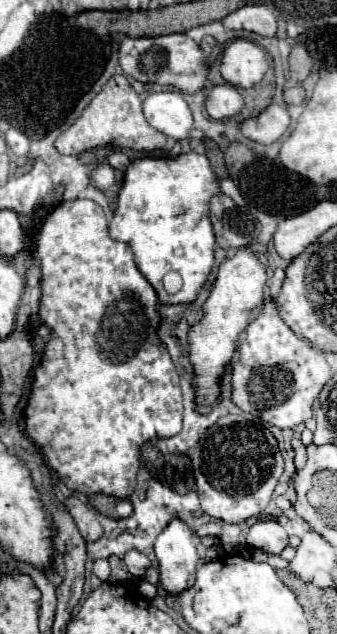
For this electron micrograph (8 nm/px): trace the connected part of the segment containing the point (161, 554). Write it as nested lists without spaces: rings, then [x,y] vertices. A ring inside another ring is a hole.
[[[173,519],[155,541],[155,555],[159,559],[159,585],[169,595],[179,595],[195,583],[197,565],[197,541],[191,529]]]

